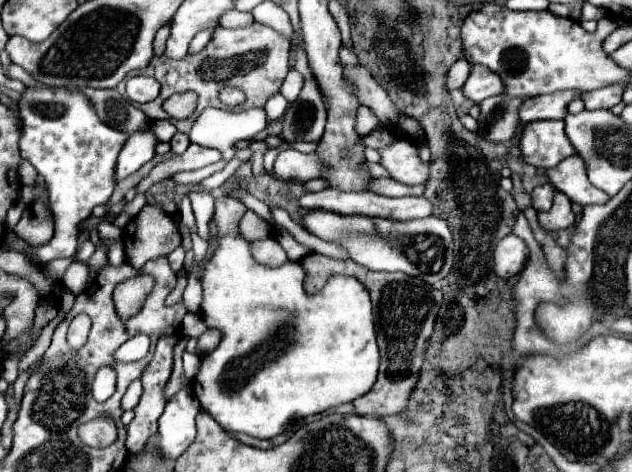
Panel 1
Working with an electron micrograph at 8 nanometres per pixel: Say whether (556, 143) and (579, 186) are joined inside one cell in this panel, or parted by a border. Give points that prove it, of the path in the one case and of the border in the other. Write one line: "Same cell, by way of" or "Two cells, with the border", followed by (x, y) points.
Two cells, with the border (544, 169), (554, 168), (561, 160), (576, 153)

